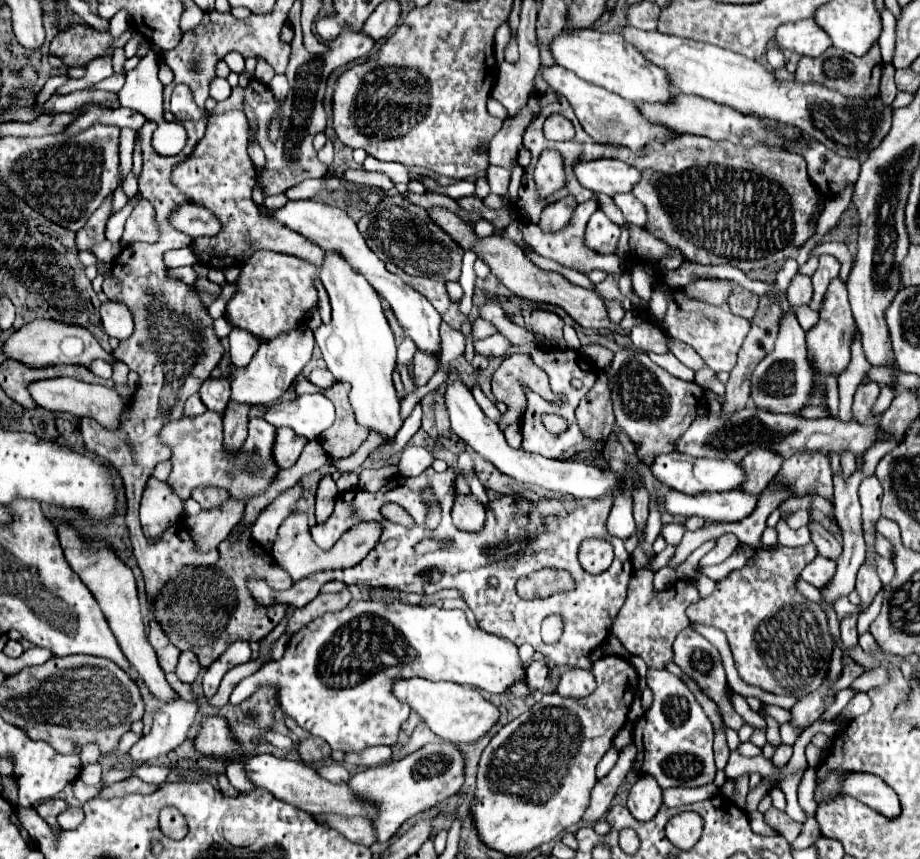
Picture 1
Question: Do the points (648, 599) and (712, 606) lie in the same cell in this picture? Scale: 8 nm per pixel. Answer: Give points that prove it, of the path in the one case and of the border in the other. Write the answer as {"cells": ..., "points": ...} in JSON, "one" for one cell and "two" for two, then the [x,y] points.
{"cells":"two","points":[[691,623],[691,620],[688,618],[688,615],[686,614],[686,610],[688,609],[688,606],[690,606],[691,603],[698,601],[701,597]]}

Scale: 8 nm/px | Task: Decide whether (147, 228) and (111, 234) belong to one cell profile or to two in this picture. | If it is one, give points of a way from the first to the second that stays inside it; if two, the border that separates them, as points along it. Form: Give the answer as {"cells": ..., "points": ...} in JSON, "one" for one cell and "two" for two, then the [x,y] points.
{"cells":"two","points":[[120,243],[126,220],[130,216],[138,198]]}

